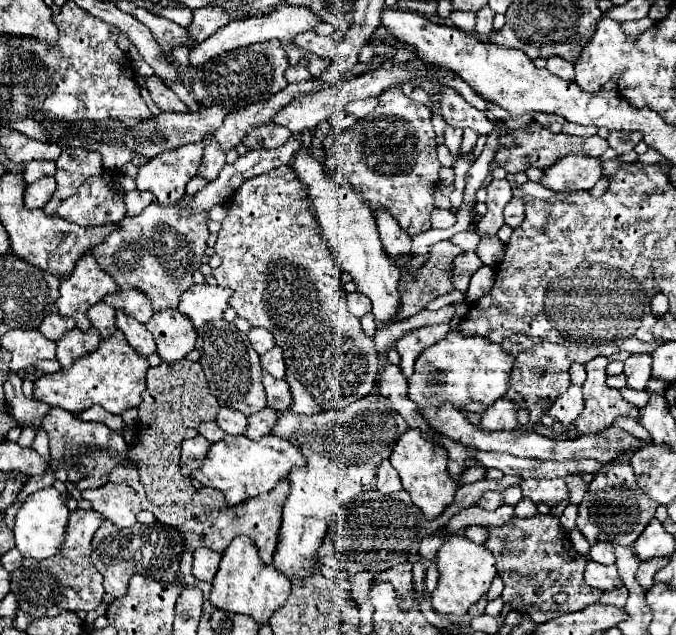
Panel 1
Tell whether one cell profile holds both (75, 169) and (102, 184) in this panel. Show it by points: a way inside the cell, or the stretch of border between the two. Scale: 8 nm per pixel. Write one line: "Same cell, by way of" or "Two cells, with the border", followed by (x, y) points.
Two cells, with the border (55, 216), (57, 207), (63, 201), (73, 197), (89, 177), (101, 174), (104, 168)

